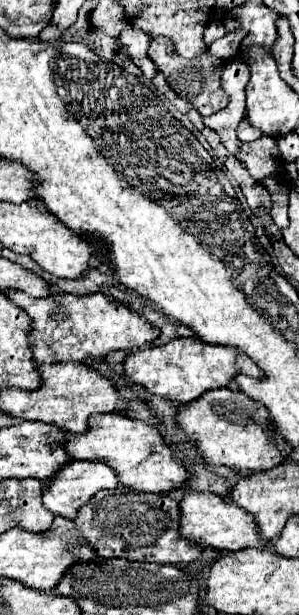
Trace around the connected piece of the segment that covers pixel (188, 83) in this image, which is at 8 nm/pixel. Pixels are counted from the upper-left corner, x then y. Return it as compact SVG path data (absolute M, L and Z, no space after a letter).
M155 36L149 44L149 50L147 50L147 56L151 58L151 62L155 62L157 70L167 78L167 84L177 92L177 96L181 96L183 100L191 102L201 116L209 116L221 108L225 108L227 104L227 96L225 92L221 90L221 82L219 82L219 76L221 76L221 70L225 66L223 60L219 58L213 58L209 56L207 52L201 54L199 58L195 60L187 60L183 56L179 56L175 50L173 50L173 44L169 38L163 38L163 36Z

